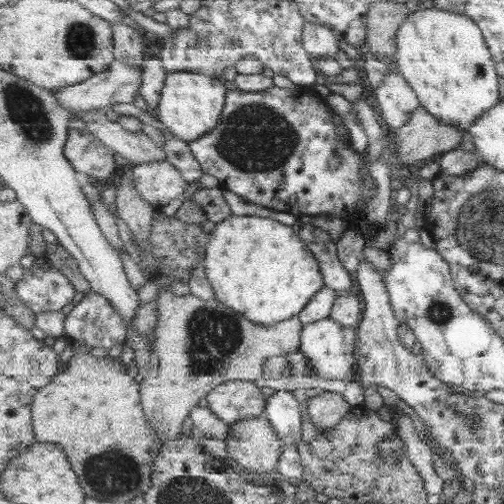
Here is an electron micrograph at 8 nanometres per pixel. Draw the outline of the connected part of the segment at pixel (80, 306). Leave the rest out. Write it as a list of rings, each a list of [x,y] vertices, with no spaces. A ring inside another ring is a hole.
[[[95,290],[85,293],[83,299],[66,316],[65,332],[69,341],[84,343],[89,347],[106,348],[110,350],[119,345],[125,345],[128,338],[127,322],[113,304],[97,294]]]

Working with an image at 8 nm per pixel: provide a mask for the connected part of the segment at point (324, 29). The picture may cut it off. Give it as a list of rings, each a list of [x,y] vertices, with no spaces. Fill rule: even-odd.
[[[306,22],[304,26],[304,47],[315,59],[334,58],[339,52],[336,34],[327,26]]]

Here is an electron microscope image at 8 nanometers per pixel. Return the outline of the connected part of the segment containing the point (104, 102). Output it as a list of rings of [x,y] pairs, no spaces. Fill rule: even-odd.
[[[121,60],[113,61],[108,71],[101,72],[99,75],[94,75],[91,79],[85,80],[80,84],[61,88],[54,92],[56,100],[60,102],[63,109],[71,111],[91,111],[104,110],[106,107],[111,107],[113,104],[131,103],[134,104],[136,93],[141,88],[141,73],[139,68],[133,68]]]

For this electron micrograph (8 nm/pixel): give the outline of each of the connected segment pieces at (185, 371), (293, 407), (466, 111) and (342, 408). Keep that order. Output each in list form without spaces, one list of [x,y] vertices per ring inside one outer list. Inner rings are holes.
[[[161,287],[157,294],[157,311],[160,316],[154,331],[154,352],[149,362],[148,375],[140,383],[145,414],[163,443],[183,436],[185,420],[190,418],[199,400],[206,399],[213,388],[232,380],[257,380],[264,376],[265,362],[269,358],[287,357],[300,350],[304,328],[297,316],[273,325],[259,324],[219,300],[201,300],[193,293],[189,296],[177,296],[171,292],[170,287]]]
[[[277,390],[268,397],[266,416],[284,444],[299,444],[303,437],[303,403],[293,391]]]
[[[435,6],[409,14],[399,29],[395,60],[402,76],[415,90],[420,106],[446,126],[469,130],[501,101],[497,61],[481,27],[467,15]]]
[[[320,392],[309,399],[309,416],[317,428],[328,430],[337,426],[354,408],[338,392]]]

